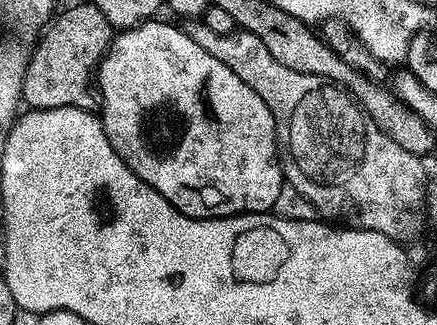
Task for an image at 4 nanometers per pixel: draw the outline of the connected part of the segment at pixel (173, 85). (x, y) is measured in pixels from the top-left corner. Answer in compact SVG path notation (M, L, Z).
M155 18L119 31L97 75L100 80L102 76L100 119L106 137L122 161L177 212L194 220L240 216L248 212L266 214L277 200L283 199L278 135L274 133L274 119L268 106L264 106L252 86L240 82L240 78L236 78L220 58L212 58L204 46L196 46L181 27Z

